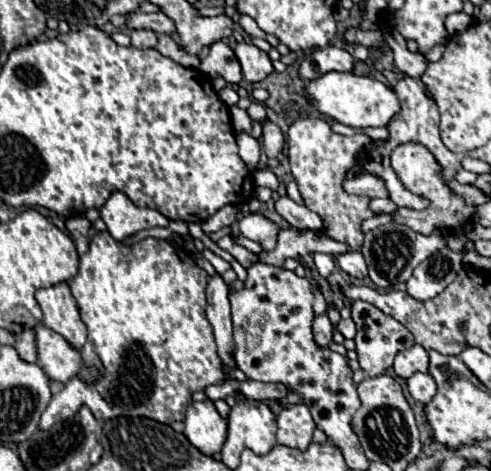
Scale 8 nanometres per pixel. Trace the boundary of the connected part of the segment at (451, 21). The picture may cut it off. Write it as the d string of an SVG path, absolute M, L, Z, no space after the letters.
M452 13L452 15L448 15L446 17L446 21L444 21L444 25L446 25L446 31L450 33L450 35L458 35L458 33L464 33L466 29L468 29L468 25L472 23L472 17L470 15L466 15L466 13Z

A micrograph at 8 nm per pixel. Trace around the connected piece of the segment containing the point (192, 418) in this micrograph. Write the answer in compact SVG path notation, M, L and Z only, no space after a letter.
M210 399L196 401L186 411L184 435L204 455L214 455L226 441L226 419L216 411Z

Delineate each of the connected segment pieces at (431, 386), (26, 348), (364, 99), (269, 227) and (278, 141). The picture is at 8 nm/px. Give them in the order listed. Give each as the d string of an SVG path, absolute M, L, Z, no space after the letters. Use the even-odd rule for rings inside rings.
M414 373L408 379L408 391L414 401L428 403L436 395L436 383L432 381L432 377L428 377L428 373Z
M24 329L16 335L14 349L24 357L24 361L36 361L36 333L34 329Z
M330 71L312 81L308 81L306 95L312 107L322 115L350 127L386 127L390 119L400 111L400 101L396 93L372 77L358 77L354 73Z
M248 213L240 217L240 231L244 237L262 243L266 251L276 247L278 227L270 219L266 219L262 213Z
M266 121L264 123L264 129L262 129L262 147L264 147L264 153L274 159L282 149L284 149L284 135L280 131L278 125Z

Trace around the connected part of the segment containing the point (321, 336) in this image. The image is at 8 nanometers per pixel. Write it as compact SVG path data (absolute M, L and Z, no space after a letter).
M322 313L322 315L318 315L314 319L314 327L312 329L314 329L316 343L320 347L328 347L328 343L332 341L332 323L330 323L330 319L328 319L326 313Z

